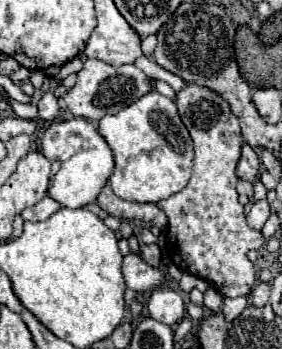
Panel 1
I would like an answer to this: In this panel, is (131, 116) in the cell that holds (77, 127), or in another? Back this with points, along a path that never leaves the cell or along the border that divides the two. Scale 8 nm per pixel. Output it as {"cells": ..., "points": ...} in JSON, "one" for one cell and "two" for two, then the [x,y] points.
{"cells":"two","points":[[96,123],[100,135],[106,139],[114,156],[115,169],[110,177],[109,184]]}

